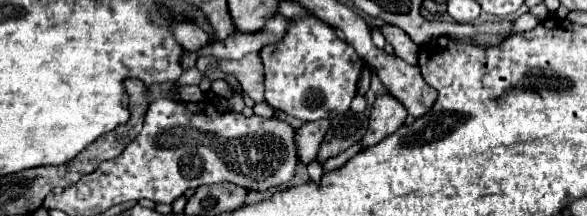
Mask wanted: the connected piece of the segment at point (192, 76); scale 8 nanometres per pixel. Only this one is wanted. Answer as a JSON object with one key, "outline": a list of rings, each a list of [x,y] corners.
{"outline":[[[192,67],[192,69],[184,71],[184,75],[180,77],[180,83],[188,83],[188,85],[200,85],[204,77],[206,77],[206,73],[204,73],[204,71],[198,71],[196,67]]]}

